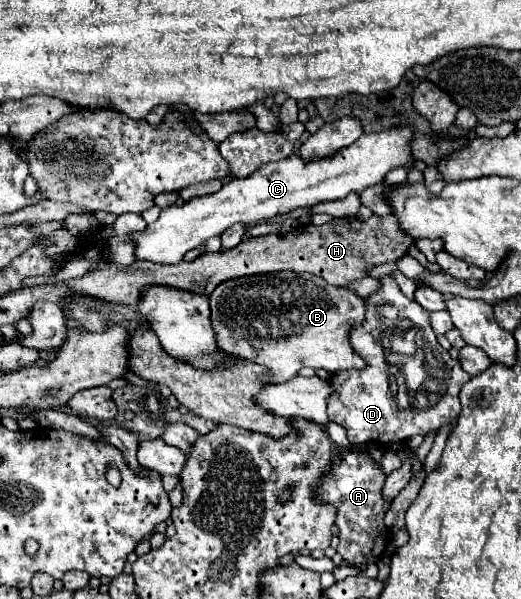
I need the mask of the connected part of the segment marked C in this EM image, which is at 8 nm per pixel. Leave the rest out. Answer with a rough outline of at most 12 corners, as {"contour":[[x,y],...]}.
{"contour":[[412,130],[332,158],[270,162],[132,232],[136,260],[178,264],[236,222],[340,200],[410,166]]}

